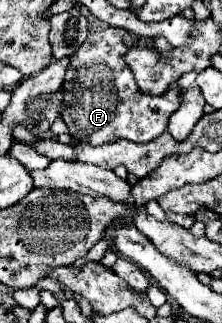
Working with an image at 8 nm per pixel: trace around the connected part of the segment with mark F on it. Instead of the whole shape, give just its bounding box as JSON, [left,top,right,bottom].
[62,16,180,146]

